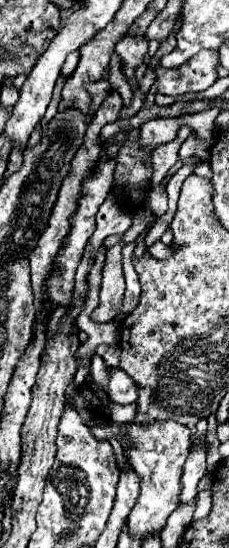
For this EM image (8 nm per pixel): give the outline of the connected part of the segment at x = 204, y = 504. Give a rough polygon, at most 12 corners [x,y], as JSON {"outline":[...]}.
{"outline":[[199,492],[193,520],[201,520],[211,510],[211,492]]}

